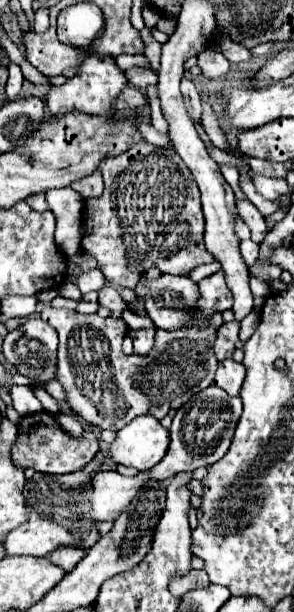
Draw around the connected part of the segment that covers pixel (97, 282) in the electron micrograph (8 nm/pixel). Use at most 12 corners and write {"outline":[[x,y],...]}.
{"outline":[[70,262],[76,272],[76,284],[82,294],[98,292],[106,286],[104,274],[96,270],[82,272]]}

